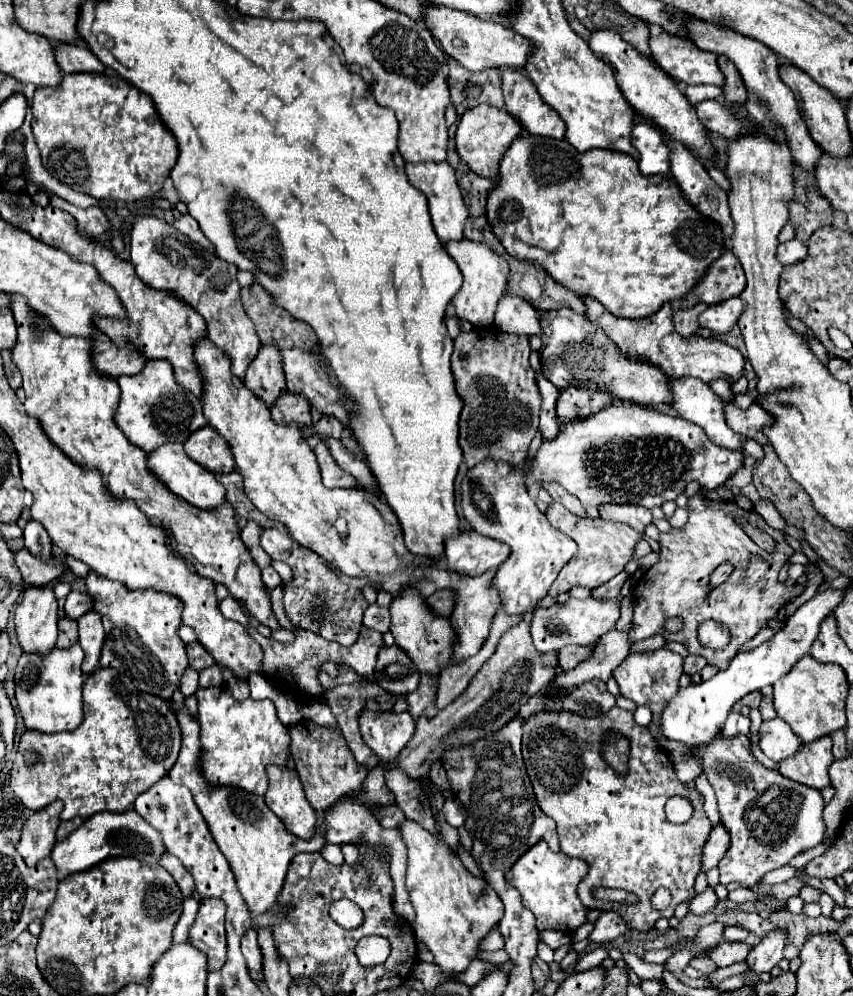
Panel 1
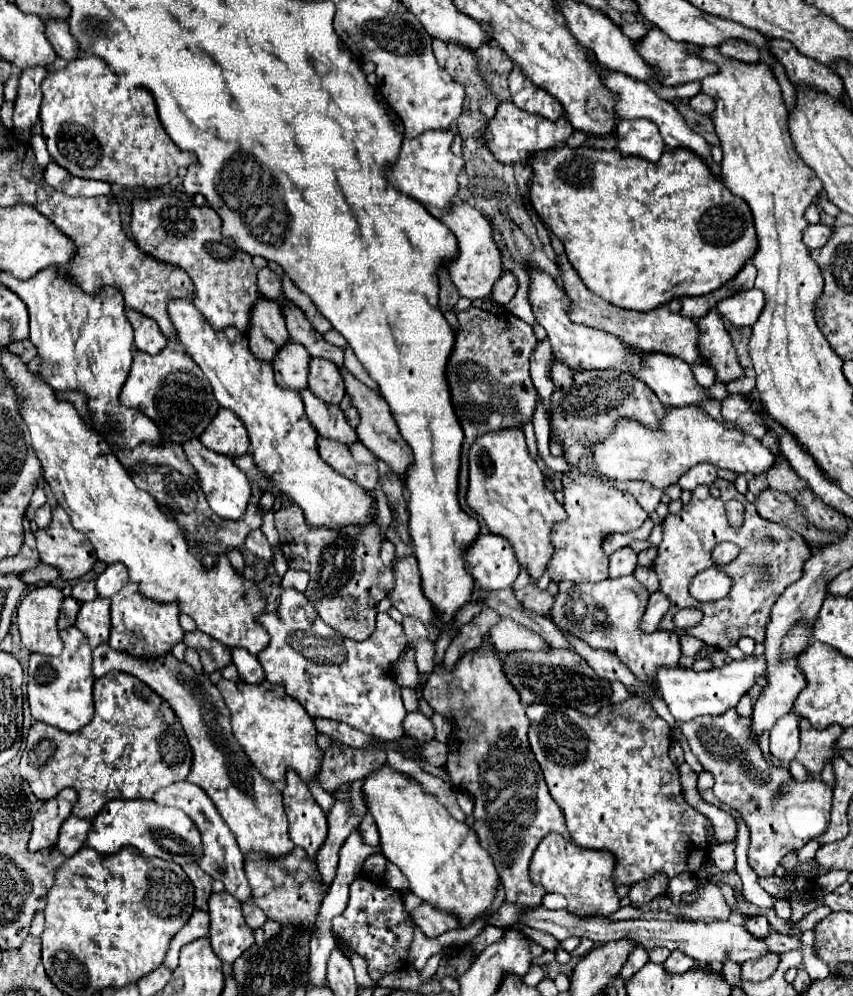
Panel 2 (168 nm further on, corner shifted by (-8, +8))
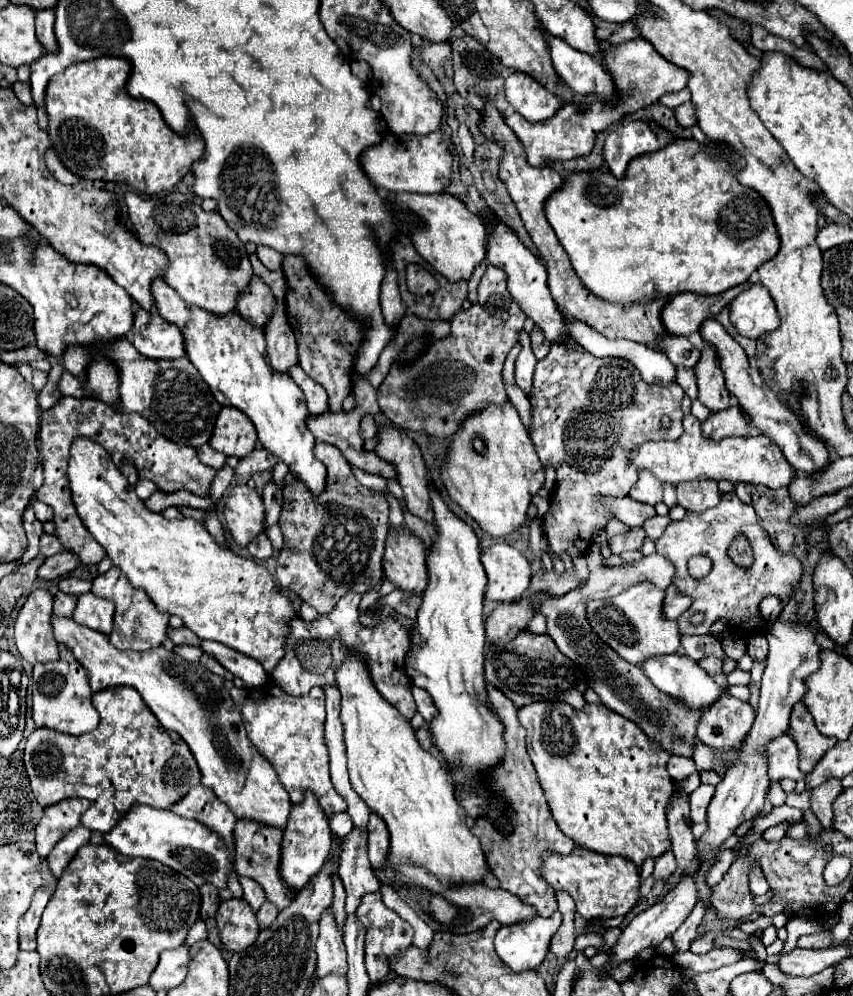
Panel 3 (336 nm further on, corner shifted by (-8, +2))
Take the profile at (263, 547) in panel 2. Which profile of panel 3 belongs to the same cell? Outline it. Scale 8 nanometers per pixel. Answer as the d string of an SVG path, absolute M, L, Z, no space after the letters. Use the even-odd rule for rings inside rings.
M260 533L258 537L254 537L250 543L248 543L248 553L252 555L252 557L256 557L256 559L260 559L260 561L266 561L268 557L272 557L272 553L274 553L274 549L272 549L272 545L270 545L270 539L266 537L266 533Z

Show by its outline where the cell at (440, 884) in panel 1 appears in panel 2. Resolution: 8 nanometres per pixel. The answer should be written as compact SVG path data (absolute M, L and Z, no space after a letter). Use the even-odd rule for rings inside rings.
M388 765L364 777L362 793L382 837L382 855L406 875L414 895L456 915L464 927L490 909L498 889L498 873L492 855L480 847L472 827L456 821L436 795L426 793L416 779Z

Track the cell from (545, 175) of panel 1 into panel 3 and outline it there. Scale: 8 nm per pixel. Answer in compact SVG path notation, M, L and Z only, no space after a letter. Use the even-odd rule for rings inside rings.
M674 139L672 143L668 143L664 149L652 153L652 155L642 155L630 161L628 169L626 169L626 177L624 179L616 179L610 173L604 173L600 169L596 171L574 171L568 177L564 177L560 189L556 189L544 203L544 213L548 223L552 225L558 241L562 243L562 247L566 249L566 253L570 255L572 267L576 271L576 275L580 275L580 281L584 283L584 287L588 287L588 291L592 291L596 297L608 301L608 303L616 303L616 305L632 305L632 303L648 303L656 297L672 297L678 293L698 293L698 295L716 295L716 293L724 293L744 281L748 281L748 277L768 259L772 259L772 255L776 255L778 251L778 239L776 239L776 229L772 227L772 217L768 215L768 205L764 203L764 199L760 199L756 195L756 191L748 191L748 187L740 187L740 183L736 181L736 177L730 173L732 167L732 155L724 149L724 147L716 147L716 143L706 143L700 145L694 139Z

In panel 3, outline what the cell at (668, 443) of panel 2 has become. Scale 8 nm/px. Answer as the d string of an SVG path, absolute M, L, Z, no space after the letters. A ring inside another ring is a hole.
M694 415L684 417L684 433L676 441L648 441L638 447L634 447L628 455L628 461L638 469L648 469L654 473L656 479L664 483L680 483L680 481L692 481L692 479L714 479L714 481L740 481L750 485L764 485L770 489L788 487L790 479L794 477L792 467L788 467L788 461L784 455L780 455L778 447L772 447L764 435L752 435L752 437L724 437L720 441L714 441L706 437L700 429L700 421Z

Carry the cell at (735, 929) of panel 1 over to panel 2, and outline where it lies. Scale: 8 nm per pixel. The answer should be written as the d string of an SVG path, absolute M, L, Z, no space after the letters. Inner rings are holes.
M760 915L746 919L744 925L746 925L746 929L748 929L754 937L760 937L760 939L766 939L768 933L770 933L770 925L768 925L766 917L760 917Z

